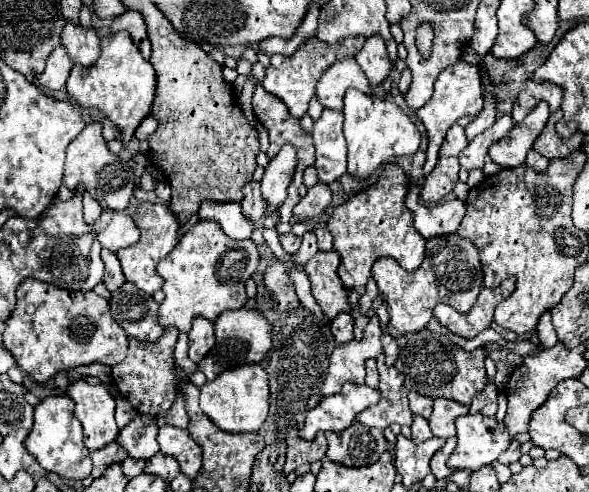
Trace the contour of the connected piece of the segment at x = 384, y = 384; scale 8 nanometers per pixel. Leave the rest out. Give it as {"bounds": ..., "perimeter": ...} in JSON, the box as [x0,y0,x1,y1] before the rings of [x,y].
{"bounds":[358,355,412,429],"perimeter":[[[384,355],[378,359],[378,371],[380,371],[380,393],[382,401],[364,409],[358,413],[358,421],[368,427],[386,429],[392,423],[400,425],[412,425],[412,413],[408,409],[408,391],[404,389],[404,377],[396,367],[386,367]]]}

